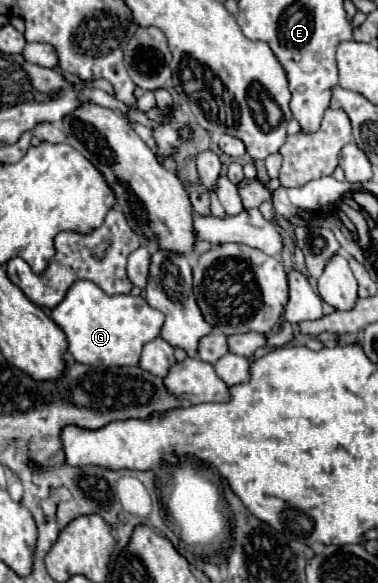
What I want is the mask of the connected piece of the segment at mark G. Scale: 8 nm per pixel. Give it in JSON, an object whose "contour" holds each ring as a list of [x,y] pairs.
{"contour":[[[77,281],[65,299],[51,311],[51,319],[65,331],[69,355],[77,363],[93,367],[135,367],[145,343],[161,335],[163,313],[153,309],[143,297],[107,295],[91,281]]]}

